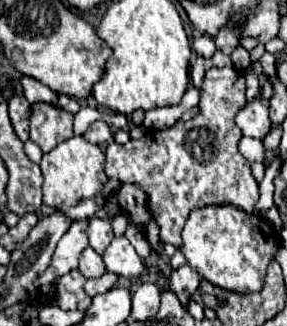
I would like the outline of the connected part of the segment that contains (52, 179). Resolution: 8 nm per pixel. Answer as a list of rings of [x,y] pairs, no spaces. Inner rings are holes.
[[[74,136],[72,140],[60,142],[54,150],[46,152],[40,162],[44,184],[44,204],[52,208],[70,208],[76,206],[80,200],[96,196],[104,184],[106,184],[106,174],[104,174],[104,152],[96,146],[90,144],[84,136]]]

